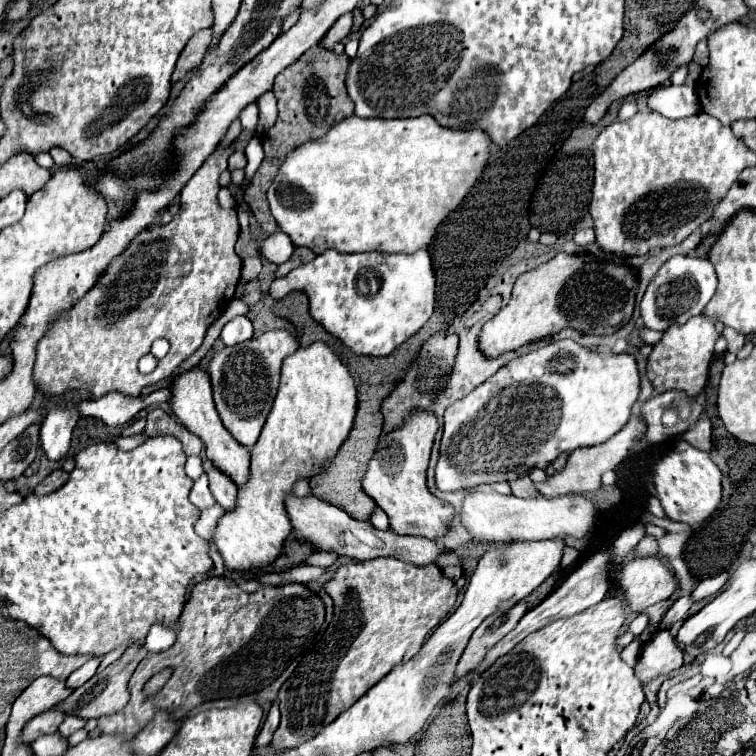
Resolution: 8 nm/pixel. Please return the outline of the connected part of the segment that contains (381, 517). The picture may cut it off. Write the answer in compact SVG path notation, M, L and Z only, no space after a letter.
M378 506L372 510L370 522L372 522L376 528L380 528L380 530L390 530L390 526L388 526L388 518L386 518L386 512L384 512L382 508L378 508Z

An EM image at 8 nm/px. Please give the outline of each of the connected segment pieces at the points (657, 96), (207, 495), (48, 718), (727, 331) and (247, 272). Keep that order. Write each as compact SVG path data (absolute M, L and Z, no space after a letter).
M660 86L648 96L648 108L666 118L688 118L700 112L698 96L692 86Z
M202 474L202 478L198 478L194 482L194 488L190 492L190 502L198 510L206 510L206 508L210 508L216 502L214 496L212 496L212 492L210 492L210 488L208 488L208 476L206 474Z
M52 708L52 710L48 710L48 712L44 712L44 714L38 714L36 718L32 718L32 722L28 722L26 724L26 728L24 728L24 732L22 732L22 740L26 742L26 744L30 744L30 742L34 742L38 736L42 736L42 734L52 734L52 732L56 732L58 730L58 726L64 722L64 712L60 712L58 708Z
M724 328L724 338L726 338L726 342L728 342L728 352L734 352L734 354L736 354L736 352L744 346L744 342L746 342L744 334L740 334L740 332L732 330L732 328Z
M246 258L244 266L242 266L242 276L246 280L254 280L260 274L260 268L262 268L260 258Z

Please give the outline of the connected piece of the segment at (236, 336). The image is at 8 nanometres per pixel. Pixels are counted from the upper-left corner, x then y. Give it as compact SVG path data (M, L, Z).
M236 316L232 318L224 328L222 328L222 342L226 346L236 346L240 342L246 342L254 336L254 328L252 328L252 322L246 318L246 316Z

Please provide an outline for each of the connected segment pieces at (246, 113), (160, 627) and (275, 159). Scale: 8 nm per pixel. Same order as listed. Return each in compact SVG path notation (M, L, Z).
M256 102L248 104L248 108L242 110L240 122L246 132L256 132L256 122L258 122L258 104Z
M180 620L174 622L172 628L164 628L164 624L154 624L150 628L148 636L146 636L146 642L144 642L146 650L148 652L164 652L164 650L168 650L176 640L178 630L180 630Z
M310 48L306 54L300 56L300 60L290 64L290 68L280 72L274 80L272 92L276 94L276 100L278 100L278 120L262 138L266 158L258 168L258 172L254 174L252 184L244 190L244 202L250 206L264 234L274 234L278 230L278 224L268 208L266 192L280 170L280 164L286 160L288 152L308 140L318 140L340 118L344 120L354 114L354 102L346 92L348 64L350 64L350 58L346 54L338 56L334 52L324 52L324 48Z

